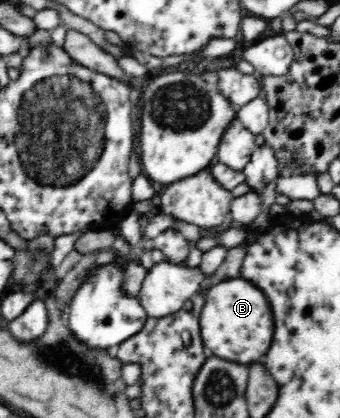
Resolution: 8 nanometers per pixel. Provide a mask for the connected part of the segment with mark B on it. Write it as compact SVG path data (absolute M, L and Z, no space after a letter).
M240 275L230 277L213 285L208 291L200 317L201 336L205 349L209 355L216 355L236 363L252 364L254 361L262 361L260 357L266 355L270 349L272 337L274 335L274 312L269 304L266 294L251 281L244 279Z

